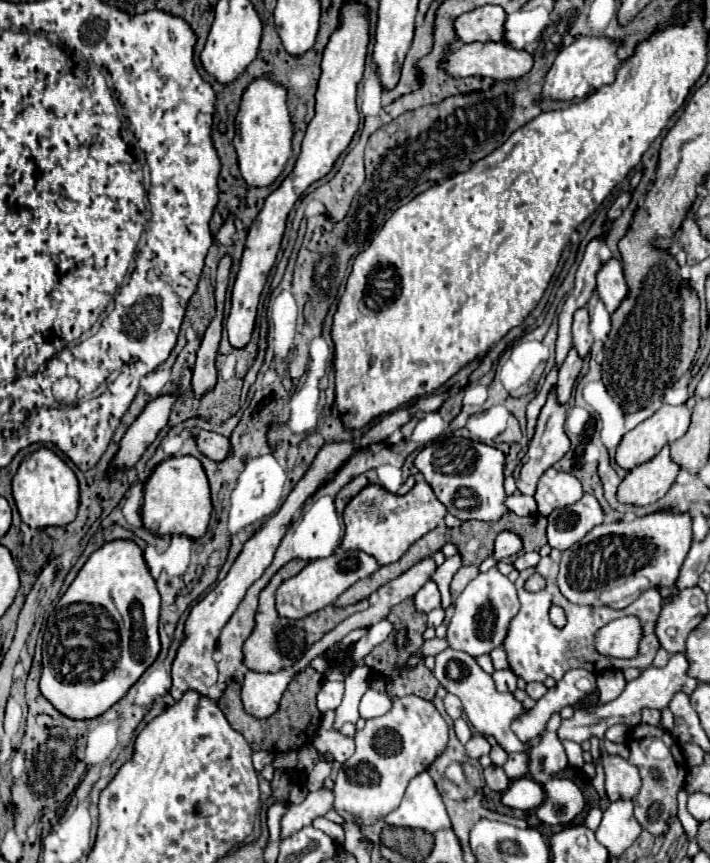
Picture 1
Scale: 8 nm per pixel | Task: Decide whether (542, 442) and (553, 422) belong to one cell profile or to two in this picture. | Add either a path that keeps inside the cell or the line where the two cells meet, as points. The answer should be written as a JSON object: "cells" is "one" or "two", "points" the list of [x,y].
{"cells":"one","points":[[549,432]]}

